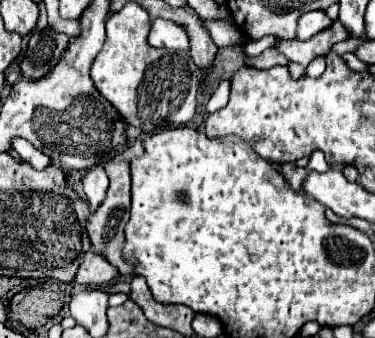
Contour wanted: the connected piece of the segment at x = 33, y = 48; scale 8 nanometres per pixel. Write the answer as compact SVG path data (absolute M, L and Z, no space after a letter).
M33 31L19 63L23 79L43 79L61 61L69 39L55 31Z

